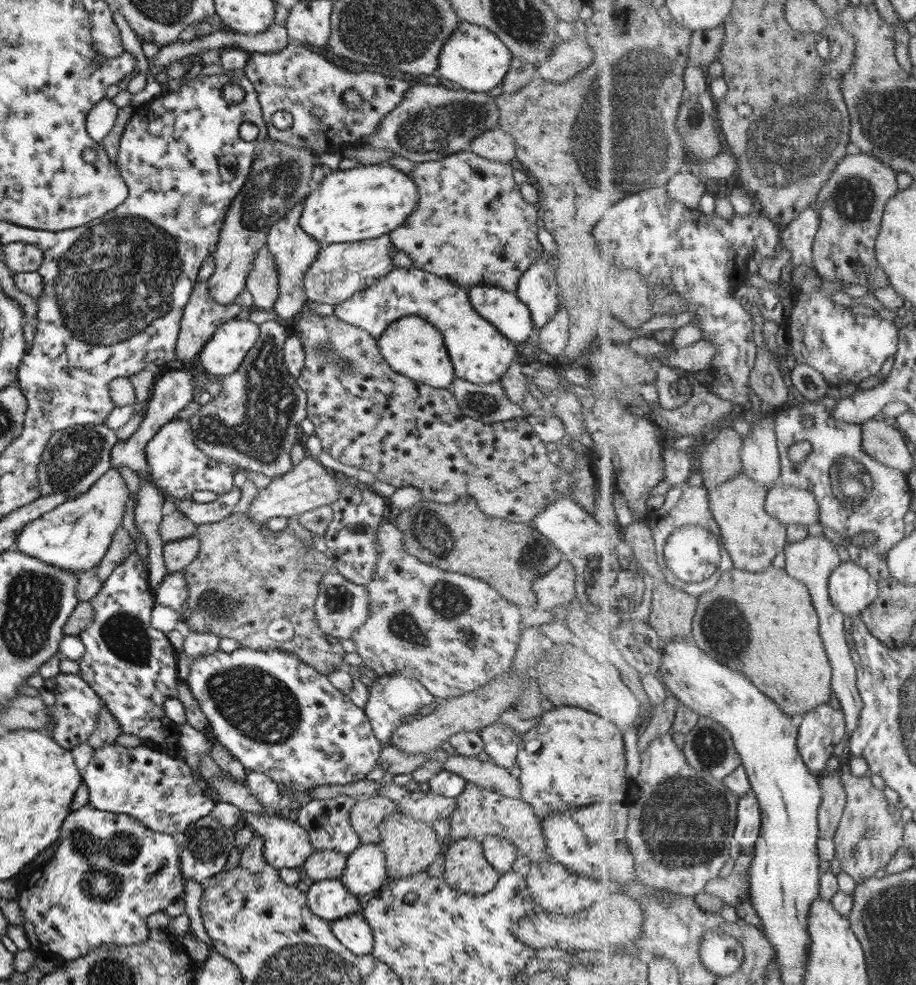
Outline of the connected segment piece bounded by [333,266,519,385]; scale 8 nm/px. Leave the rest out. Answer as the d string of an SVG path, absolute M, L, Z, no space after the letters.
M392 266L391 270L381 278L374 281L371 286L358 290L353 296L346 298L341 304L334 306L334 317L365 330L372 337L379 337L383 329L392 321L402 316L415 315L430 322L440 333L443 339L443 346L449 352L448 358L456 378L471 382L472 384L483 385L499 382L511 361L519 357L518 346L507 340L492 324L477 314L477 311L469 304L468 293L442 279L440 276L419 270L415 267L410 269Z

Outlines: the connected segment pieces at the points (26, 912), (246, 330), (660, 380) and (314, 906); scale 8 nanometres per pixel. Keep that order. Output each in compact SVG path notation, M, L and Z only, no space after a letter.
M90 805L82 806L73 812L69 812L63 819L56 843L55 852L52 853L52 858L41 870L38 880L25 882L23 890L19 890L16 900L17 905L19 904L19 908L22 910L20 927L23 929L28 946L38 951L41 955L55 956L60 962L65 962L85 956L90 950L101 945L129 946L130 944L143 942L148 935L148 928L145 927L145 918L149 914L153 914L153 912L164 911L169 904L172 904L183 893L183 881L181 880L179 868L178 838L169 836L169 834L148 830L138 820L129 815L97 810Z
M233 318L217 326L203 343L197 360L205 372L221 379L237 370L258 336L257 324Z
M661 366L653 377L661 408L676 410L687 404L694 396L693 379L689 377L688 371L681 368L669 368Z
M338 879L308 882L305 893L307 908L319 918L334 921L360 908Z

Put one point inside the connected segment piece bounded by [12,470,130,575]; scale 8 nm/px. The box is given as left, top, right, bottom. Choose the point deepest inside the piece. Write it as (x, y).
(73, 536)

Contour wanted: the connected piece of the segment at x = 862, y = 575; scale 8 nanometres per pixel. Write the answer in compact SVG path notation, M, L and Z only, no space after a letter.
M853 560L842 562L830 576L830 597L843 613L854 618L880 595L879 581Z

